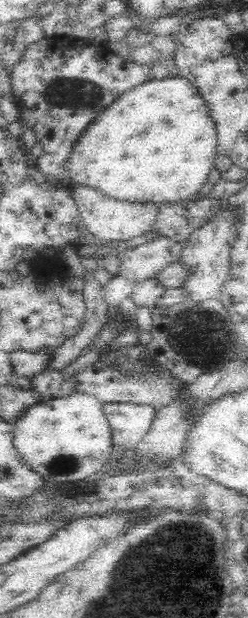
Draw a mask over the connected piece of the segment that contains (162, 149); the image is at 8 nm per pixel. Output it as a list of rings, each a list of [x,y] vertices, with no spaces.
[[[162,66],[161,70],[149,83],[144,83],[126,91],[125,94],[122,94],[118,99],[114,100],[114,103],[111,103],[100,115],[97,115],[93,121],[86,126],[86,129],[82,131],[82,135],[80,135],[78,139],[75,140],[74,145],[72,145],[67,158],[63,160],[63,169],[67,174],[66,180],[70,187],[84,185],[95,189],[102,195],[120,201],[154,203],[159,205],[164,202],[172,203],[189,198],[210,183],[218,180],[216,171],[220,166],[222,158],[217,152],[217,147],[215,121],[210,117],[210,112],[205,104],[205,100],[202,99],[197,88],[190,84],[186,79],[179,77],[177,74]]]

